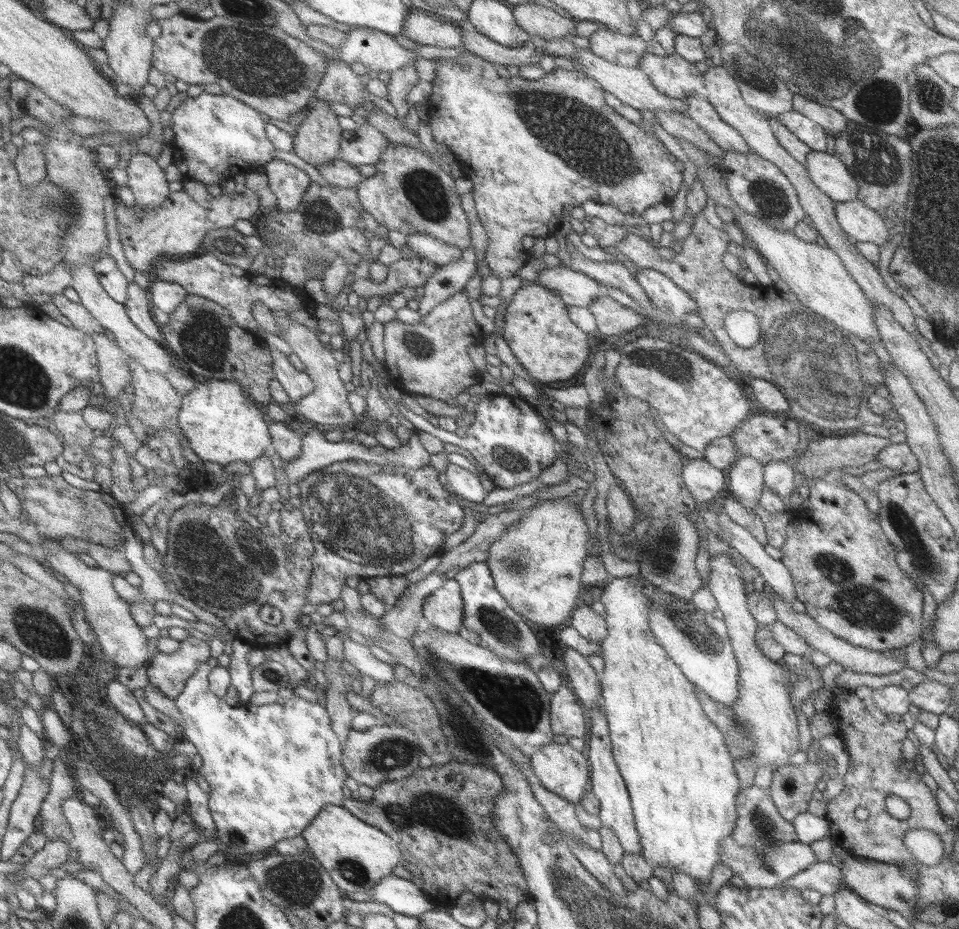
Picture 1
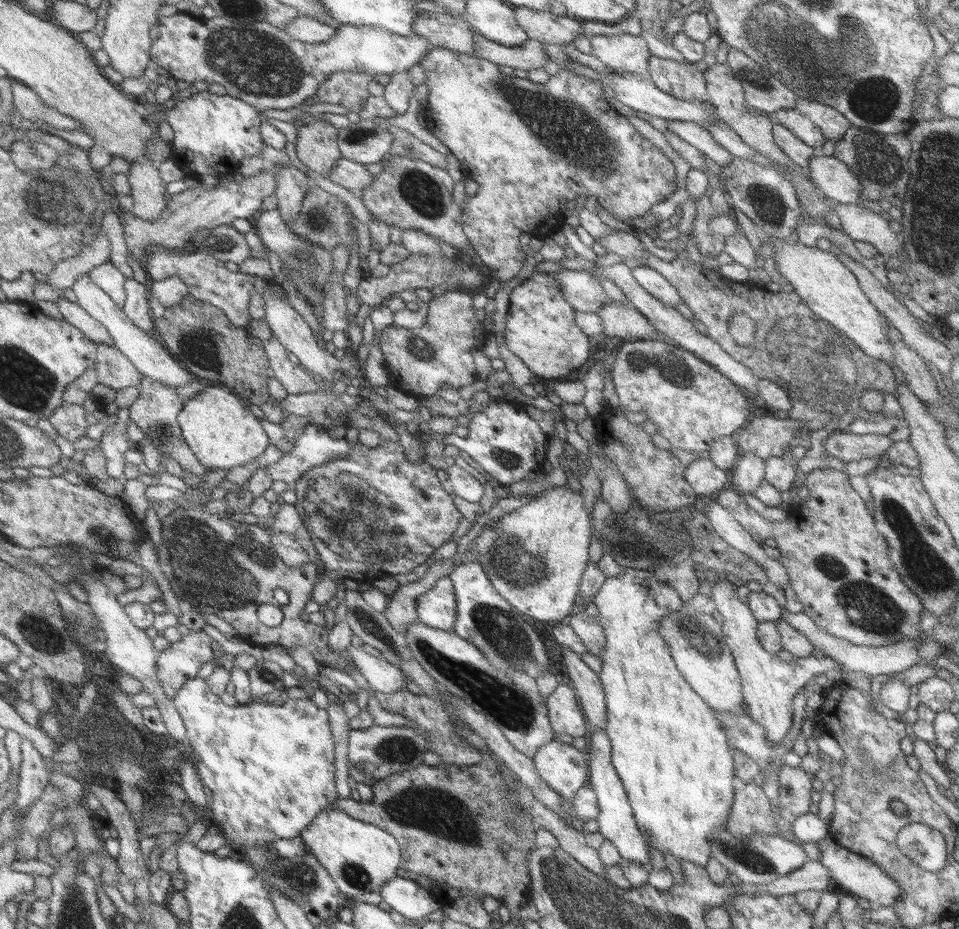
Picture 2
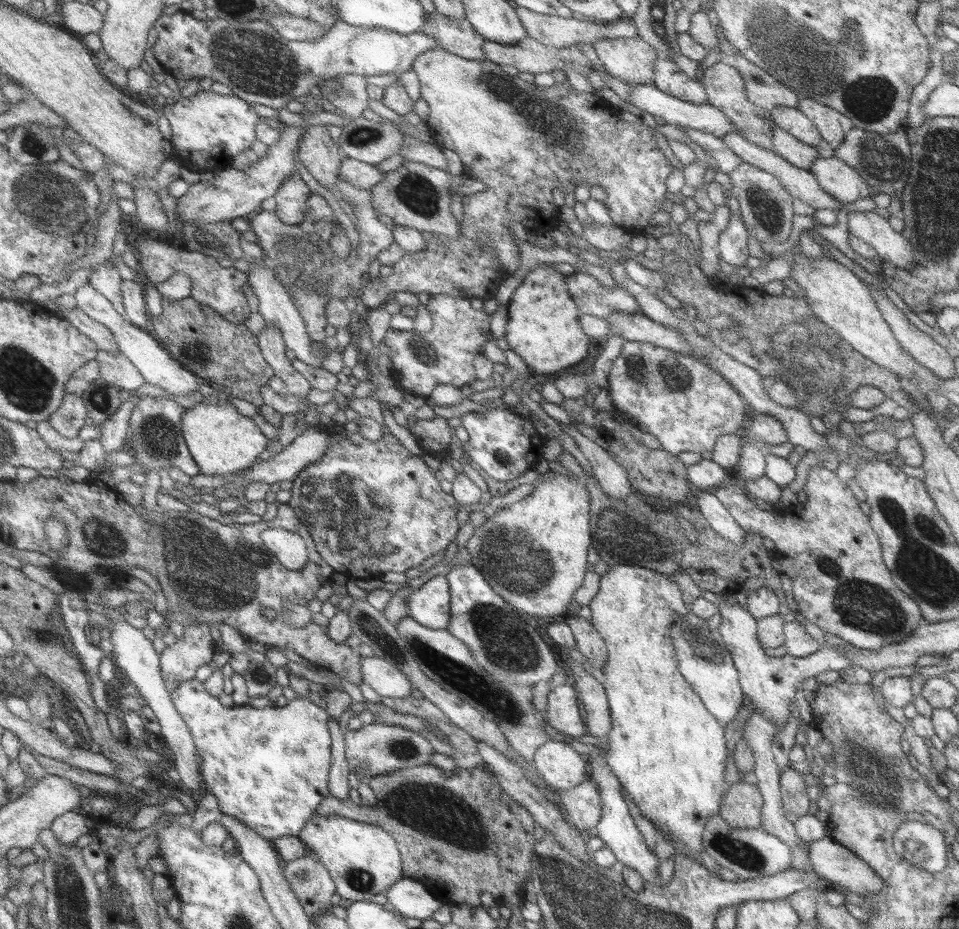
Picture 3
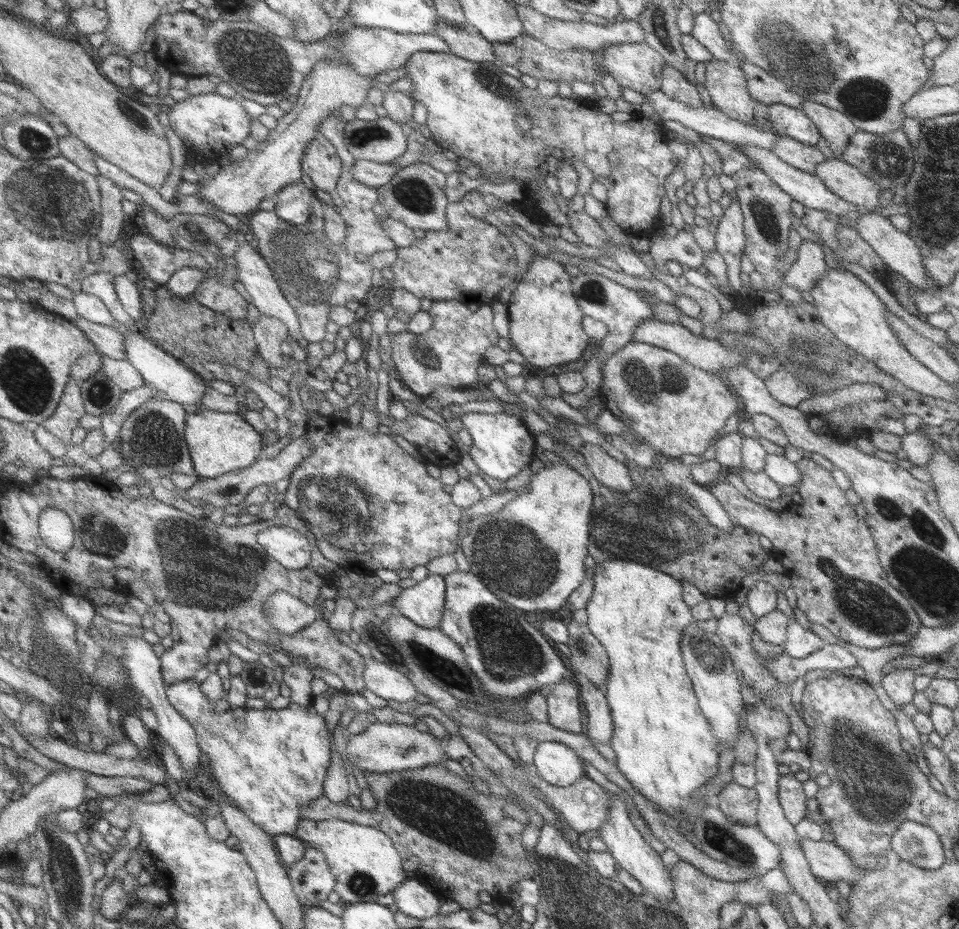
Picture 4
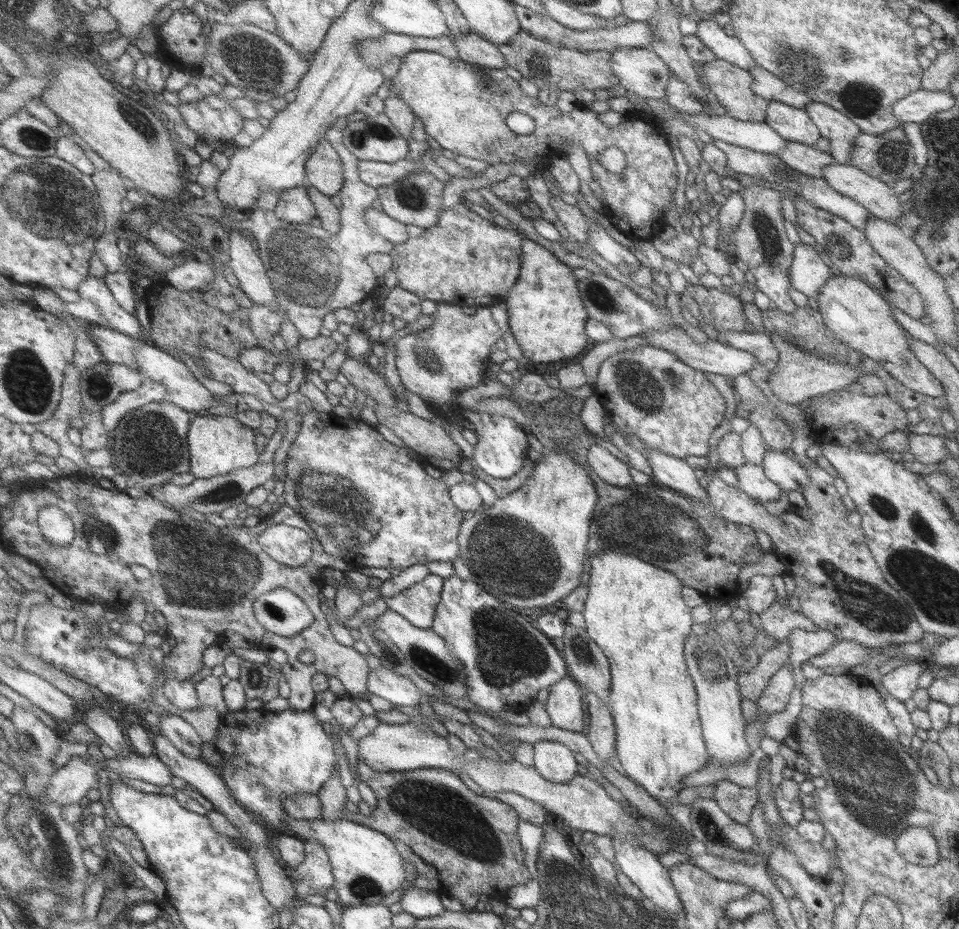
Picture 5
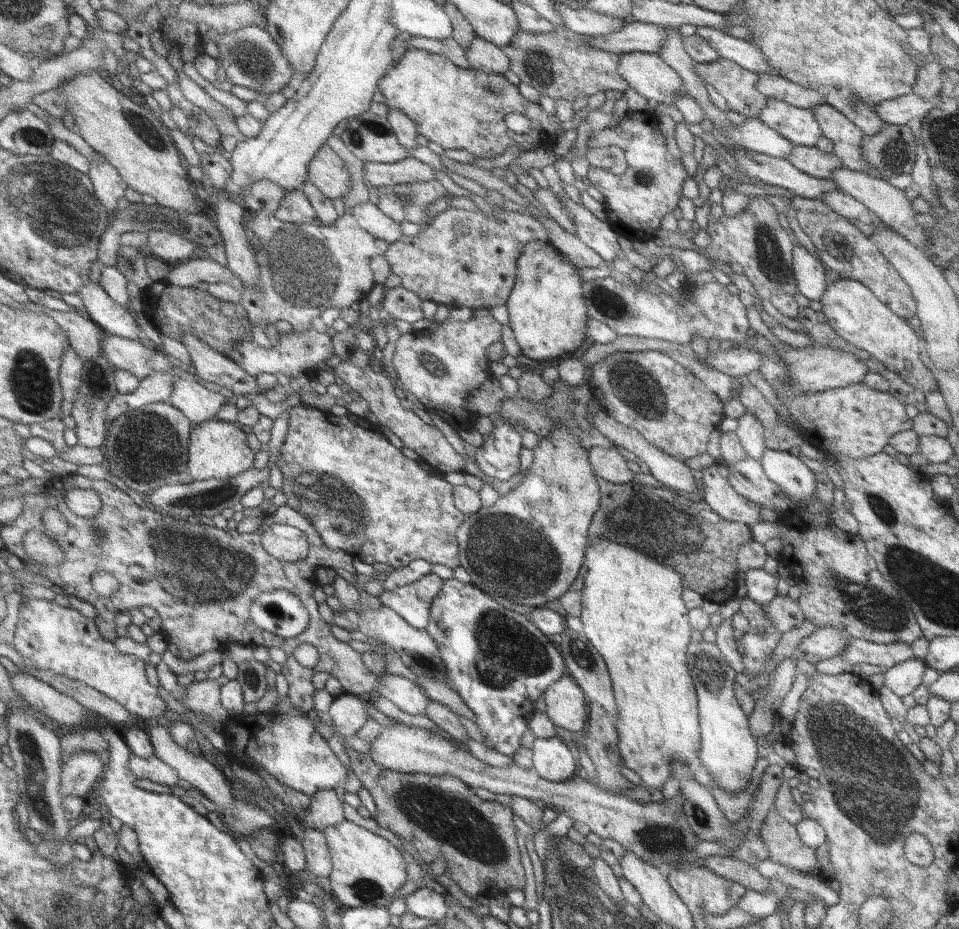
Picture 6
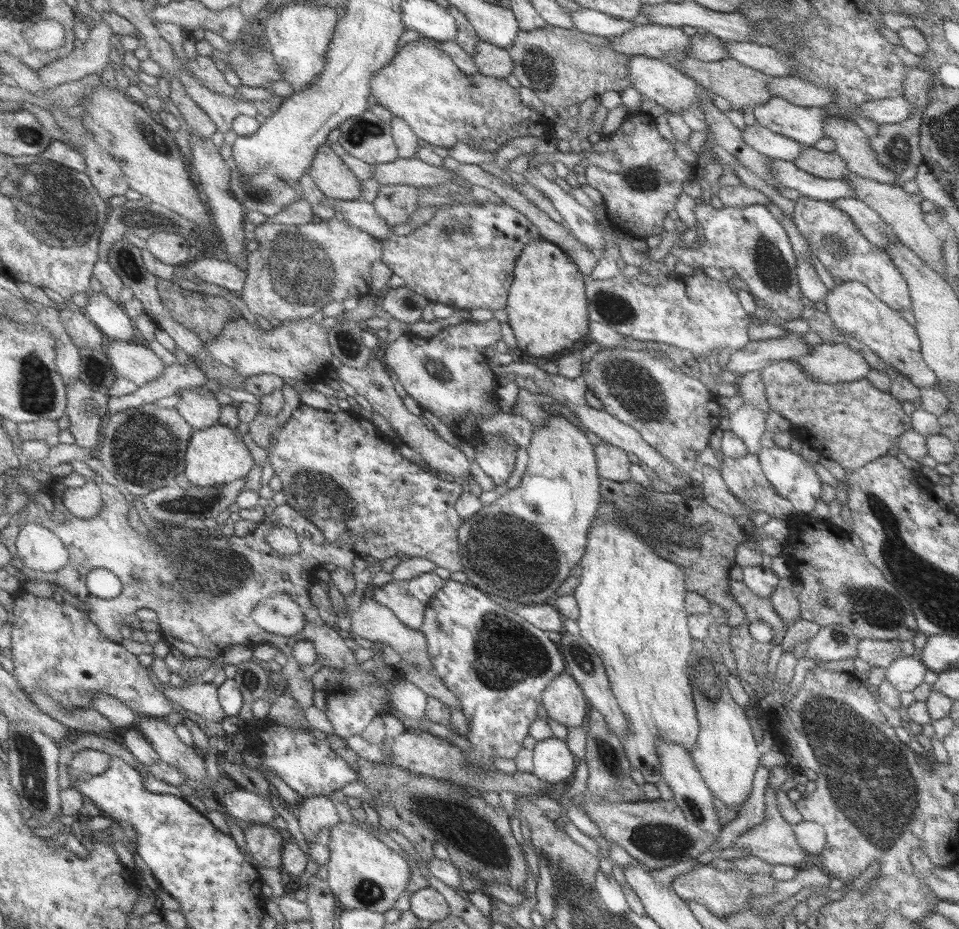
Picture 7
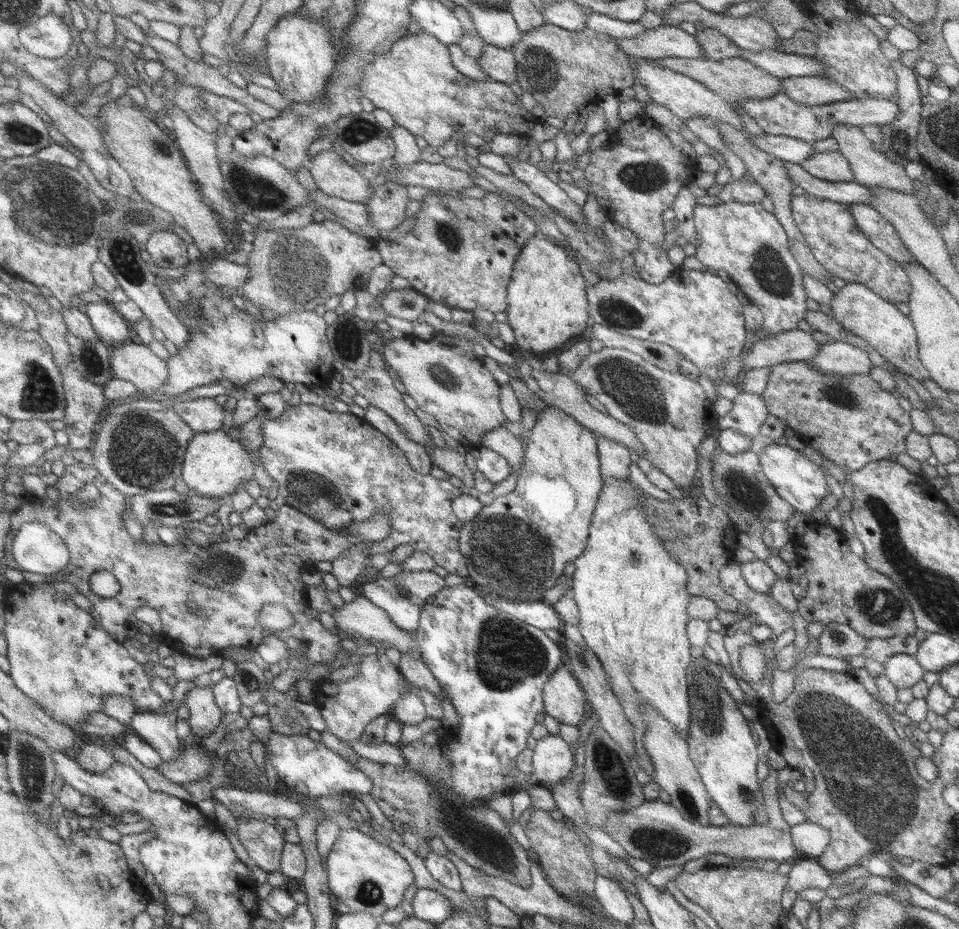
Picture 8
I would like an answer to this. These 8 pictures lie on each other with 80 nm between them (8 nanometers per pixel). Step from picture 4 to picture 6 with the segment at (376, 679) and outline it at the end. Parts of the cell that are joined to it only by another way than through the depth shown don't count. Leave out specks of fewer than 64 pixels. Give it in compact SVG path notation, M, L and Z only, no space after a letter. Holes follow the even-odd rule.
M387 672L380 674L378 685L373 693L387 698L407 714L425 714L430 698L421 685L404 676L395 676Z

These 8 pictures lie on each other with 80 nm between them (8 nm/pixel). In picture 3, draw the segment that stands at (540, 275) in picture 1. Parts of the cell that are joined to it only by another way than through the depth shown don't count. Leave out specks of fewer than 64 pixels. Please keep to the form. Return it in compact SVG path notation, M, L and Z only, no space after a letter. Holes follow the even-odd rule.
M564 269L564 274L567 292L573 299L579 315L588 314L607 320L615 313L640 313L634 297L626 290L616 285L607 289L586 273Z

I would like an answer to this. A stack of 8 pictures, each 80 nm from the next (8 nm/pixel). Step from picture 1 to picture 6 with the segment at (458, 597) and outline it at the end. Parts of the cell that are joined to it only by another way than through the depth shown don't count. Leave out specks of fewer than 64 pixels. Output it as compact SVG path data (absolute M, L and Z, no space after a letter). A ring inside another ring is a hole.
M431 573L413 584L384 590L380 594L382 603L398 612L411 626L425 629L431 620L431 607L440 595L443 578Z

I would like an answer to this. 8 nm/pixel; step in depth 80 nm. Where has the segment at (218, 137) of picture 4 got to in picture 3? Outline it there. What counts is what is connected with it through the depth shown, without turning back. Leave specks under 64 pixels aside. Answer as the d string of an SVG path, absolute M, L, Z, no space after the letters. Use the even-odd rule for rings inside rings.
M211 90L181 97L172 105L165 105L162 111L170 122L177 162L198 174L204 171L217 174L231 166L237 154L255 144L258 139L256 128L262 120L246 100L235 95L219 95Z

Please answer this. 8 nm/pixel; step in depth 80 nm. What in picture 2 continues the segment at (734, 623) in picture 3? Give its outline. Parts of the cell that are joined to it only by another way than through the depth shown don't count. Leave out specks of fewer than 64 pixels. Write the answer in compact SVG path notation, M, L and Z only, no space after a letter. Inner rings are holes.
M719 579L711 586L710 599L720 616L721 632L739 675L742 710L755 724L761 726L766 744L771 747L785 738L791 726L793 695L799 692L809 678L820 680L832 669L839 669L839 665L828 656L817 659L811 655L805 658L797 657L796 661L784 662L775 655L763 651L756 639L758 622L751 614L748 604L737 597L736 588L737 585L727 579Z

